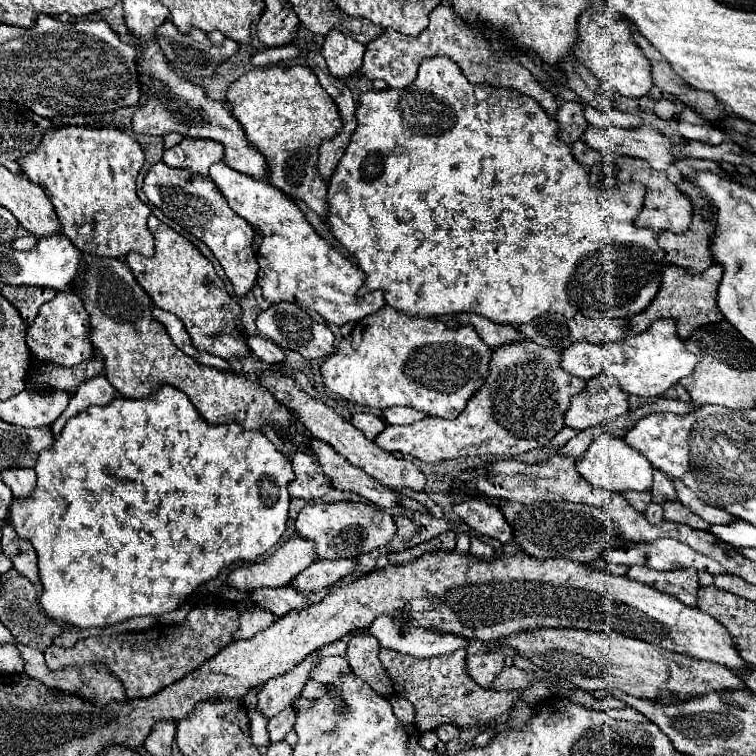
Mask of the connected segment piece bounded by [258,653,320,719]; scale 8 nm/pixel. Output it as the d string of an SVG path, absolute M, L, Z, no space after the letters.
M312 653L300 665L292 667L288 673L274 677L266 685L262 685L262 689L258 693L258 713L264 715L266 719L272 719L280 711L284 711L294 701L294 697L302 691L304 683L308 681L308 675L318 659L320 659L320 655Z

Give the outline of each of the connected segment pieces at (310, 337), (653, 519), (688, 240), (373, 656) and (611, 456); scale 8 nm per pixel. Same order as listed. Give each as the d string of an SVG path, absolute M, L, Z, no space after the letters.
M278 303L278 305L268 307L266 311L262 311L258 315L256 327L258 327L262 337L272 339L282 349L296 351L306 359L326 357L326 355L330 355L334 351L334 333L328 329L328 325L312 321L300 307L296 307L292 303Z
M650 503L648 505L648 509L644 511L644 515L646 515L646 519L652 523L652 525L658 525L664 517L662 517L662 507L658 505L658 503Z
M680 181L678 183L678 189L690 199L690 203L692 203L692 209L694 209L694 213L692 213L692 223L690 223L690 227L688 227L688 231L684 231L682 235L670 235L670 233L658 233L656 235L656 241L658 241L658 245L660 245L660 249L664 249L666 251L666 263L672 263L672 265L676 265L676 267L682 267L684 271L688 271L690 275L698 275L698 273L704 273L704 269L708 269L710 265L712 265L712 253L708 251L708 247L710 247L710 235L712 235L712 231L714 231L714 207L712 207L712 203L708 201L708 197L698 189L698 187L694 187L694 185L690 185L688 181Z
M360 633L348 641L346 659L348 659L348 665L352 667L352 671L360 679L364 679L380 695L390 697L394 693L392 679L388 677L386 669L382 667L378 653L380 653L380 643L370 633Z
M604 433L596 437L592 445L586 449L584 457L576 463L576 471L594 487L624 493L624 491L650 491L654 467L646 461L646 457L636 453L636 449L632 449L624 439Z

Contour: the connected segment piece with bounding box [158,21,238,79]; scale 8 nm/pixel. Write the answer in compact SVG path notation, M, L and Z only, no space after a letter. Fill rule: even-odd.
M170 21L160 25L160 29L158 29L158 43L160 43L164 55L168 57L168 61L174 67L178 67L190 79L202 79L202 77L216 75L218 65L226 63L238 51L238 43L232 41L232 39L224 39L220 45L214 45L204 31L192 29L188 35L182 35Z

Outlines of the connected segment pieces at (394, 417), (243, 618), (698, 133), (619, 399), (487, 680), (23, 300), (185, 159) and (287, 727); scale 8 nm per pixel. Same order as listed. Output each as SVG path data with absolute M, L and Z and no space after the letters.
M390 407L382 411L382 417L388 425L412 425L414 421L422 420L425 414L412 407Z
M250 607L248 611L244 611L240 615L240 627L238 631L232 635L232 641L238 639L250 639L252 635L256 635L260 629L266 629L268 625L272 625L276 621L276 617L270 611L264 611L260 607Z
M686 107L682 111L682 115L678 119L678 125L680 125L680 135L686 141L702 141L702 143L708 143L708 145L720 145L720 143L726 141L726 133L720 127L702 119L690 107Z
M596 375L586 381L584 391L572 397L564 423L572 429L584 431L588 427L604 425L628 413L628 395L616 385L610 375Z
M484 653L484 655L468 655L466 657L466 673L472 677L480 687L488 687L496 673L504 667L502 653Z
M4 287L2 295L20 311L22 319L30 325L38 309L48 303L56 295L56 291L44 287Z
M184 137L178 145L164 151L162 161L176 169L192 169L198 175L208 175L208 167L222 161L222 157L224 149L220 143Z
M274 717L274 719L268 723L270 743L276 743L276 741L284 739L286 733L294 729L294 719L296 719L296 717Z

